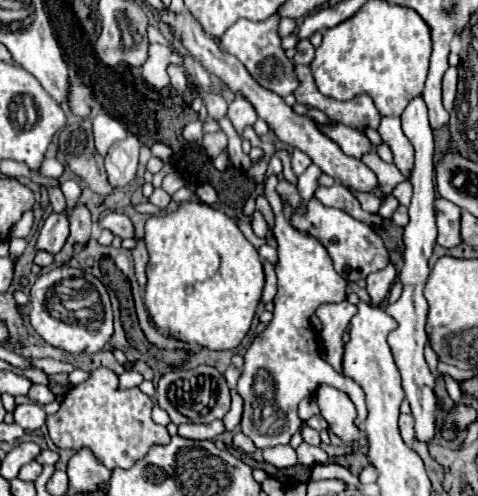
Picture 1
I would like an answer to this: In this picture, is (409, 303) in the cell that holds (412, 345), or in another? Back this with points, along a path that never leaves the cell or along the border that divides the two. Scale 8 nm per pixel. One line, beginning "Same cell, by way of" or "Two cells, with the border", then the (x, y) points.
Same cell, by way of (409, 324)

